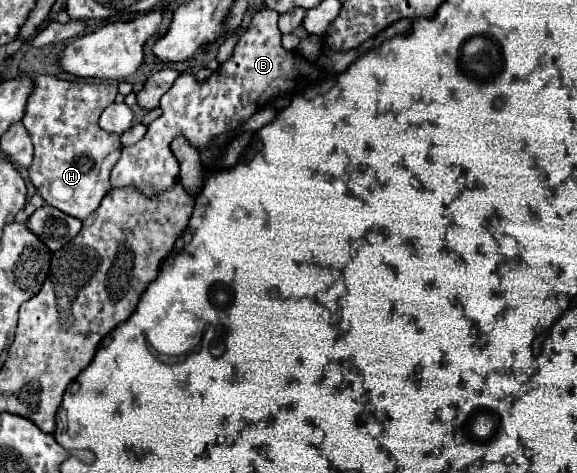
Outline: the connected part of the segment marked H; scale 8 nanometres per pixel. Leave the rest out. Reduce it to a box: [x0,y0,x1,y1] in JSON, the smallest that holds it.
[22,75,120,221]

